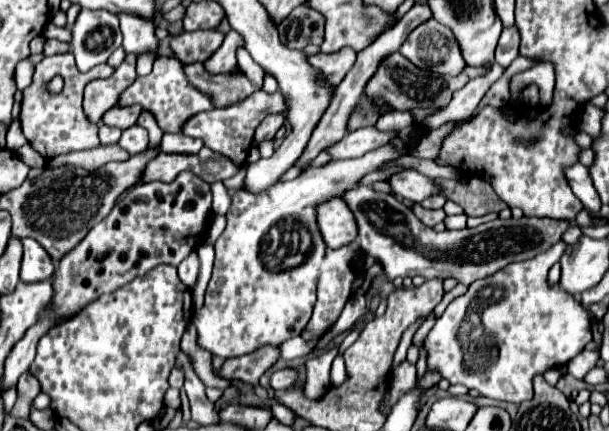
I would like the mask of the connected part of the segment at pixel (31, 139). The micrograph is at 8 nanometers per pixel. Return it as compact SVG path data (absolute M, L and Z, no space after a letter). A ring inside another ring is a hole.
M71 52L45 56L37 66L33 74L33 84L23 90L23 104L21 104L21 128L27 138L27 142L45 158L55 158L59 154L75 152L75 150L87 150L97 148L97 126L91 124L83 112L83 88L95 80L95 78L109 78L113 74L113 68L109 64L99 64L91 68L89 72L79 72L73 60ZM55 74L63 76L65 86L59 94L49 94L45 88L45 82L49 82Z

